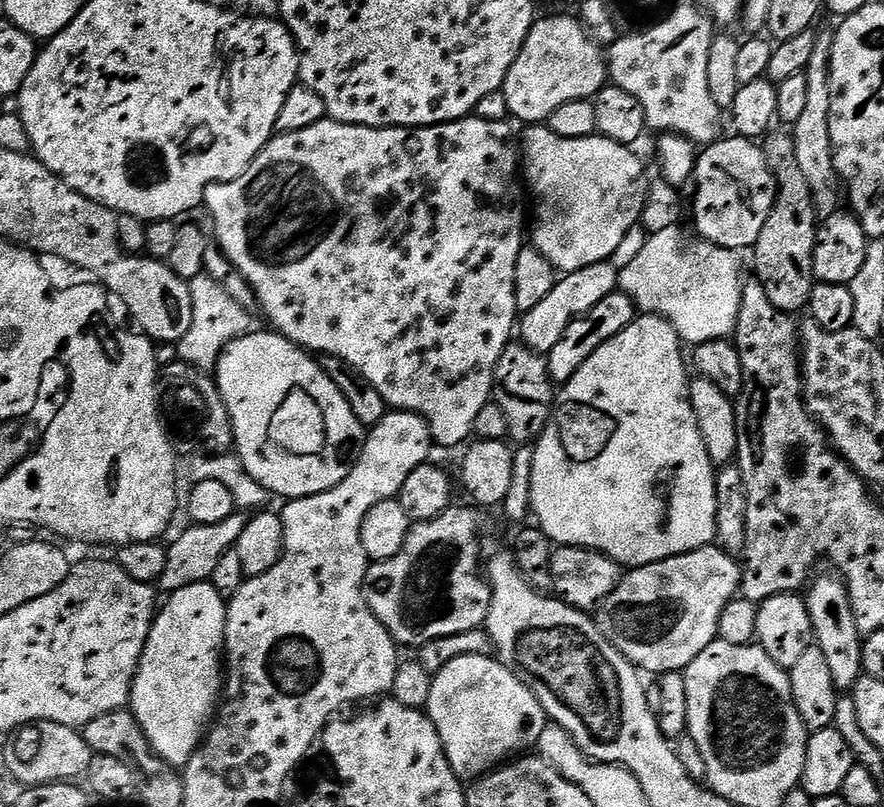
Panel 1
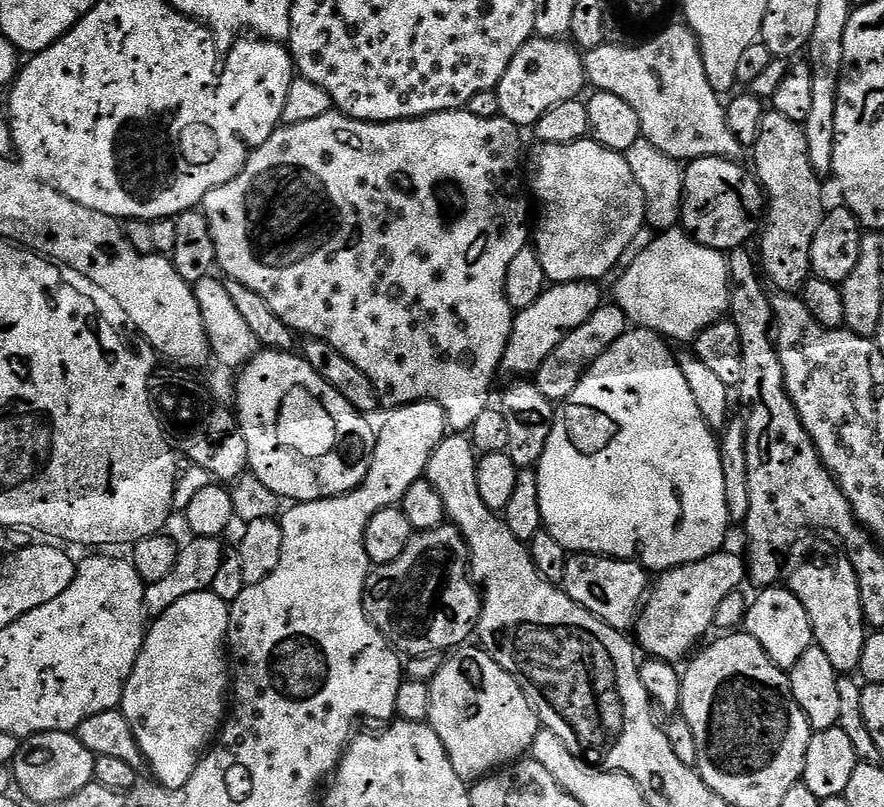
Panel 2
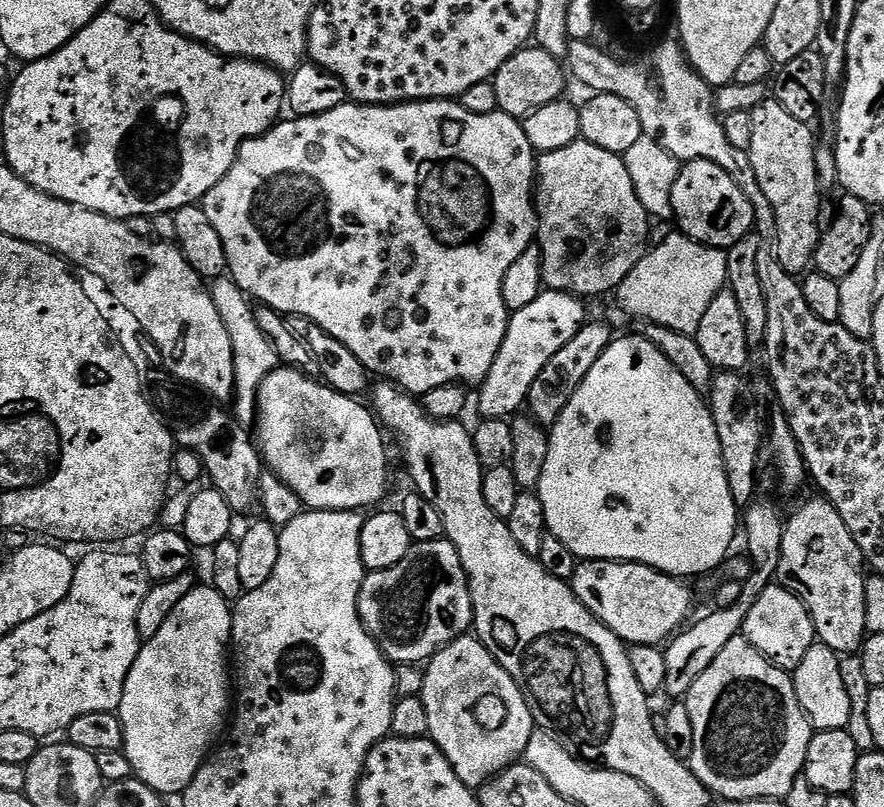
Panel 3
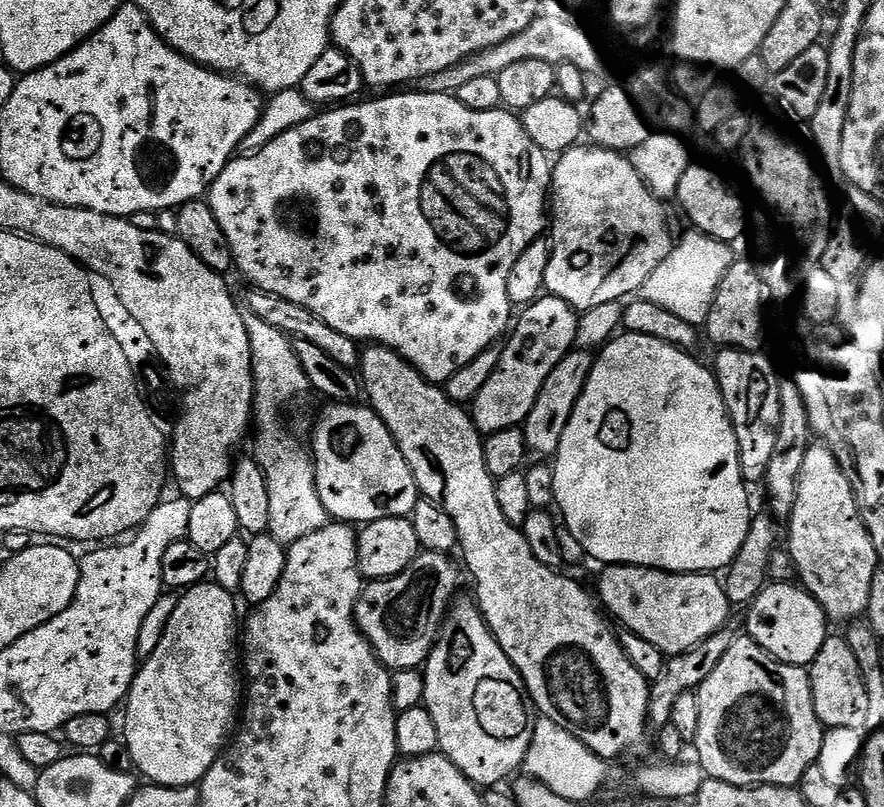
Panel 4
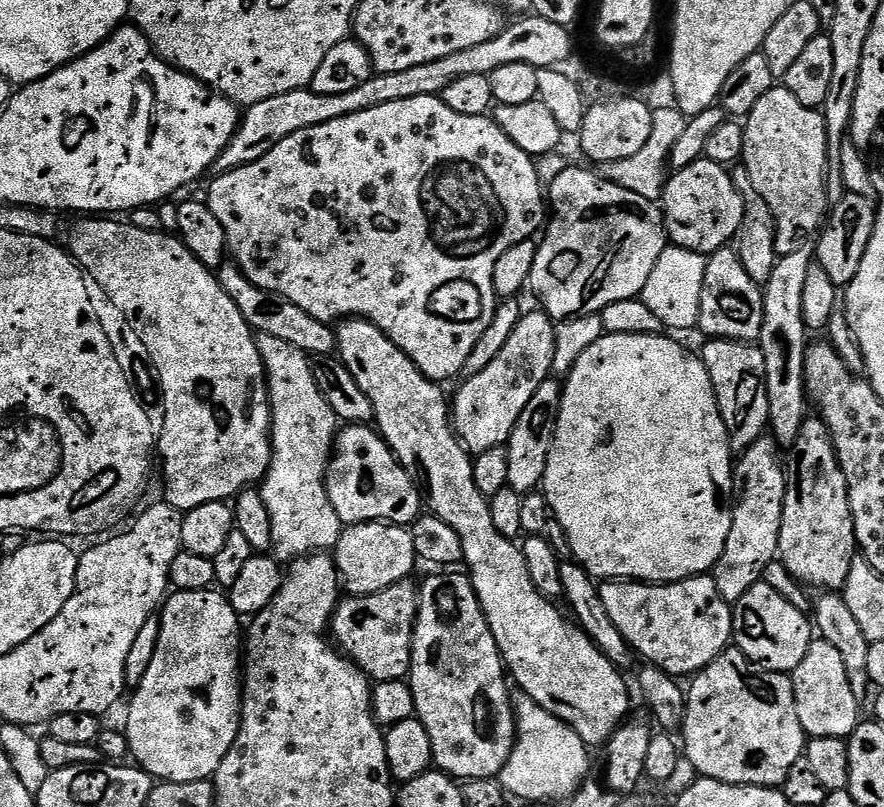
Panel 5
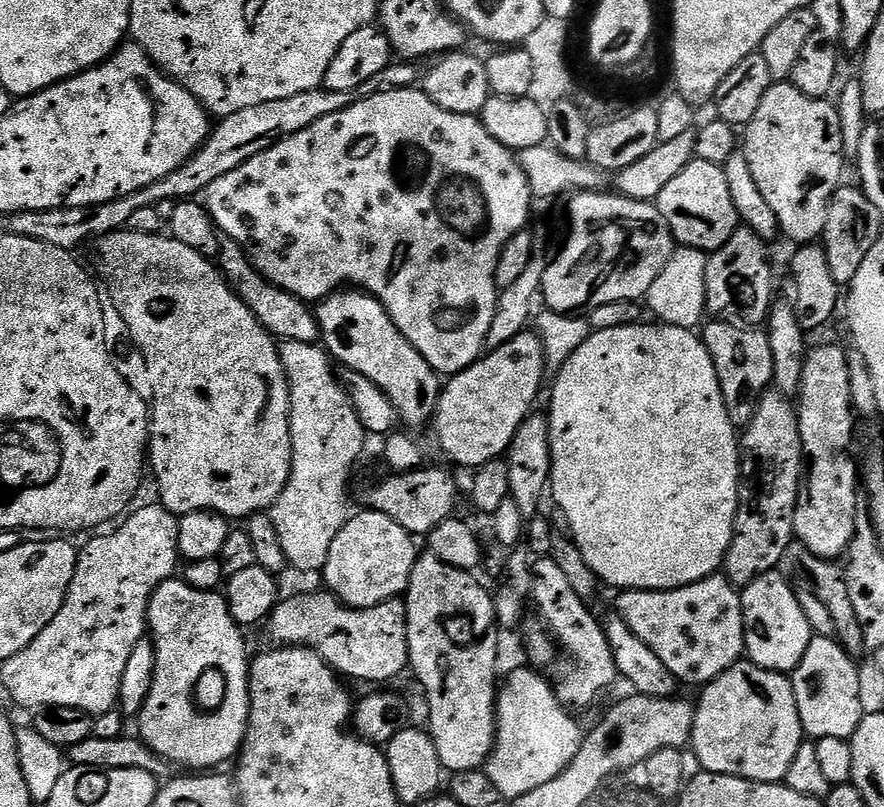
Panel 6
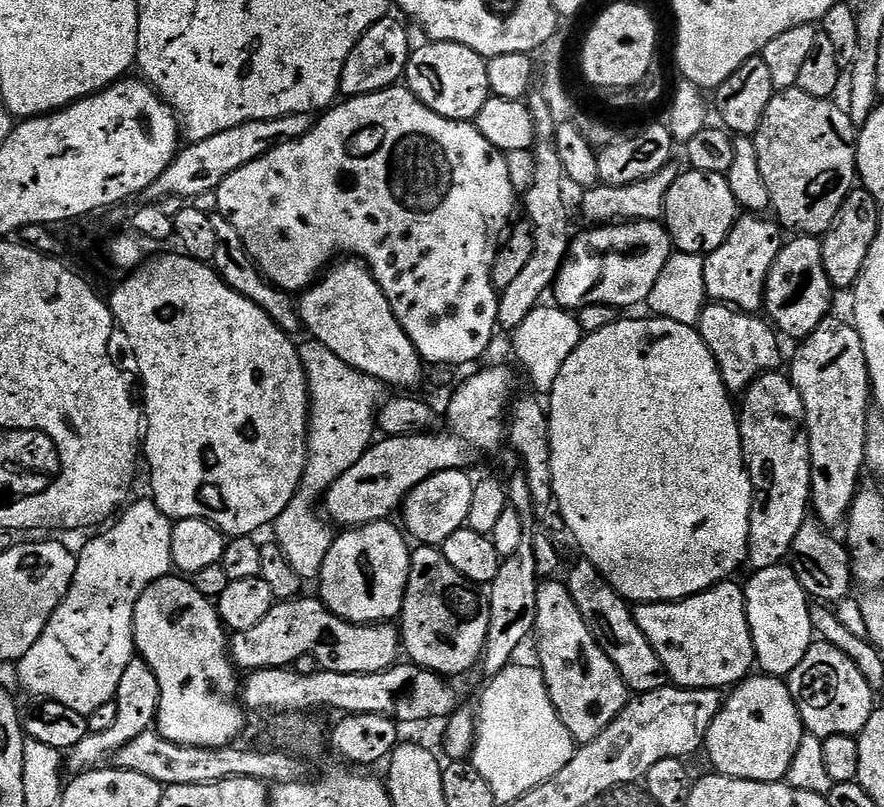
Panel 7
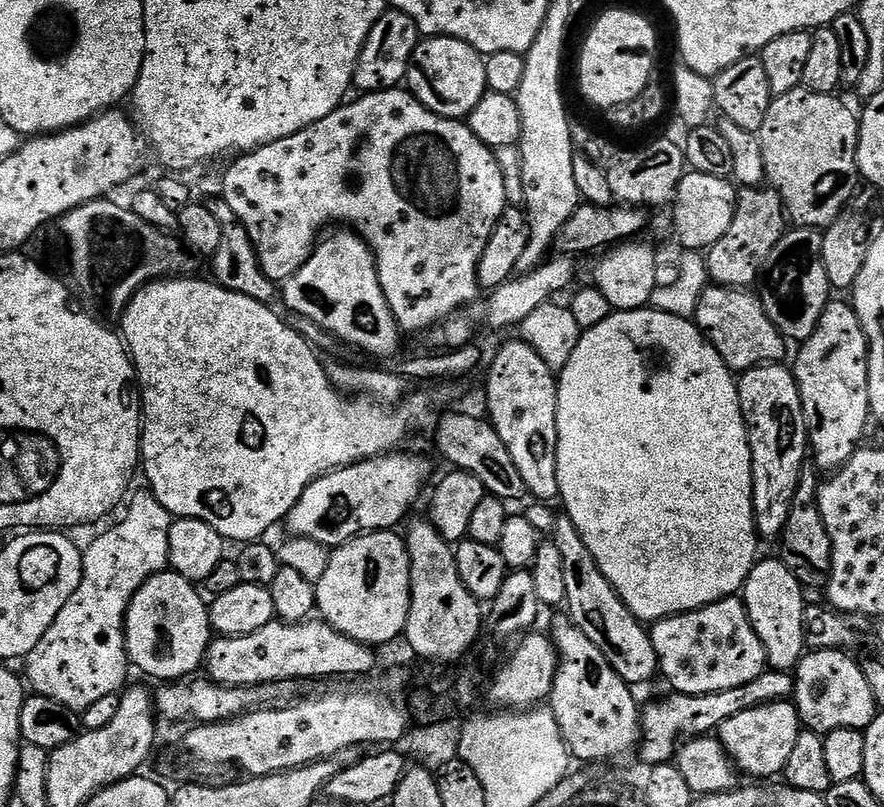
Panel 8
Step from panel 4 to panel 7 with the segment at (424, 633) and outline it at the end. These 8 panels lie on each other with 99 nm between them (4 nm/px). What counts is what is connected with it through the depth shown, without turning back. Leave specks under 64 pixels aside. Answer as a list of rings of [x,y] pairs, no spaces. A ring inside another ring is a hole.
[[[319,598],[313,600],[282,600],[272,605],[270,614],[245,632],[235,633],[230,640],[230,655],[232,663],[237,669],[245,673],[257,672],[263,668],[286,668],[295,665],[295,660],[304,660],[309,656],[317,660],[319,667],[325,672],[337,672],[338,674],[374,674],[387,668],[391,668],[402,656],[402,637],[399,627],[395,623],[382,624],[355,624],[349,620],[343,620],[335,616]]]

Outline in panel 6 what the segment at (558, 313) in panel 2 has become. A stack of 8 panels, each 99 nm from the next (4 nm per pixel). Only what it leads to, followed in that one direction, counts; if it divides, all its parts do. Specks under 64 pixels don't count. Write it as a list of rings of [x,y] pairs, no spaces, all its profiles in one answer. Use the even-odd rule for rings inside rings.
[[[525,330],[510,342],[506,342],[506,346],[491,349],[487,355],[477,360],[475,364],[471,364],[466,370],[457,372],[443,385],[440,400],[436,404],[436,414],[430,421],[432,433],[425,440],[419,440],[416,437],[419,435],[416,434],[408,434],[412,436],[389,435],[386,440],[388,445],[384,448],[385,462],[392,467],[393,473],[412,474],[425,463],[423,460],[427,456],[444,455],[450,463],[457,464],[460,468],[468,468],[467,470],[475,470],[486,462],[501,459],[514,442],[515,435],[518,434],[524,420],[533,411],[532,403],[535,402],[544,380],[546,381],[544,343],[535,331]]]

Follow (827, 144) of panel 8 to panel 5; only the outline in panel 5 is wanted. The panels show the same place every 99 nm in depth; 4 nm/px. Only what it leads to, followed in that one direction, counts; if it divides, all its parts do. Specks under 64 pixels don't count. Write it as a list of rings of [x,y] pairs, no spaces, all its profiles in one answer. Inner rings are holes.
[[[783,86],[762,94],[758,106],[743,121],[742,167],[750,174],[754,190],[766,198],[776,223],[776,255],[784,257],[811,241],[823,229],[830,212],[828,190],[827,130],[817,109],[802,106]]]

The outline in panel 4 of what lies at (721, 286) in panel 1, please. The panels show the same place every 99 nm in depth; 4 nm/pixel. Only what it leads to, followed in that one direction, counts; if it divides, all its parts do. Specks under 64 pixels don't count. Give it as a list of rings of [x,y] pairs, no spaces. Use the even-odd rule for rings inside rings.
[[[680,244],[671,249],[664,260],[646,278],[642,289],[645,301],[674,315],[679,320],[699,321],[708,311],[712,302],[712,293],[716,291],[718,275],[712,269],[712,260],[704,248],[695,248],[692,244]]]

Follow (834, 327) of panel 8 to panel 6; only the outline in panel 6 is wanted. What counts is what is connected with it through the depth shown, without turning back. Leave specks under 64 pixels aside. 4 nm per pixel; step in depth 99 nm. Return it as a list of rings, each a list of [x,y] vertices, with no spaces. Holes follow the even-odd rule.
[[[824,344],[816,349],[813,347],[804,357],[798,393],[800,437],[805,465],[794,514],[795,539],[810,554],[833,562],[839,561],[847,553],[855,534],[858,460],[852,457],[854,411],[847,358],[847,351],[836,344]]]

